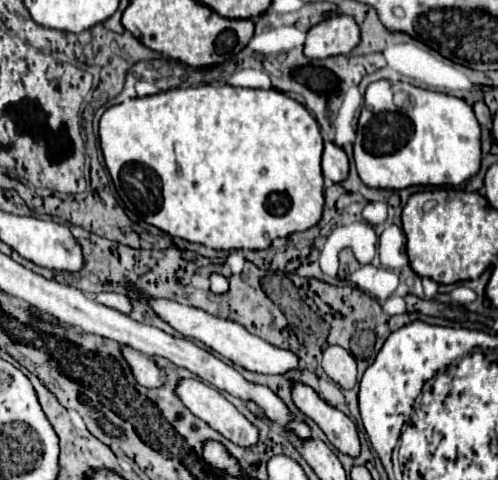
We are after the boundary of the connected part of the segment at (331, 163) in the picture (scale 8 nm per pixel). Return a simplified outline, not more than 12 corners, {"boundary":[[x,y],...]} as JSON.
{"boundary":[[325,142],[323,176],[343,182],[349,160],[343,148]]}

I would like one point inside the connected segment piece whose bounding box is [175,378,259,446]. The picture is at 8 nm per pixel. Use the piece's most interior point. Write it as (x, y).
(205, 402)

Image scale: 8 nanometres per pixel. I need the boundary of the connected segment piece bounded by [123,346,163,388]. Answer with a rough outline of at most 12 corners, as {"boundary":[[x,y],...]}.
{"boundary":[[123,346],[139,384],[163,384],[161,370],[147,356]]}

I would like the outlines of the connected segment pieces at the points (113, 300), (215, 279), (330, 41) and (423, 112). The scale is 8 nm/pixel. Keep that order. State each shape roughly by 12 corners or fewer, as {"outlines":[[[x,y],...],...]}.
{"outlines":[[[103,292],[95,300],[123,314],[131,312],[131,302],[123,294]],[[211,274],[211,290],[223,294],[229,282],[221,274]],[[351,16],[321,20],[307,32],[307,58],[349,54],[359,44]],[[365,92],[353,158],[369,188],[457,186],[481,168],[461,98]]]}

